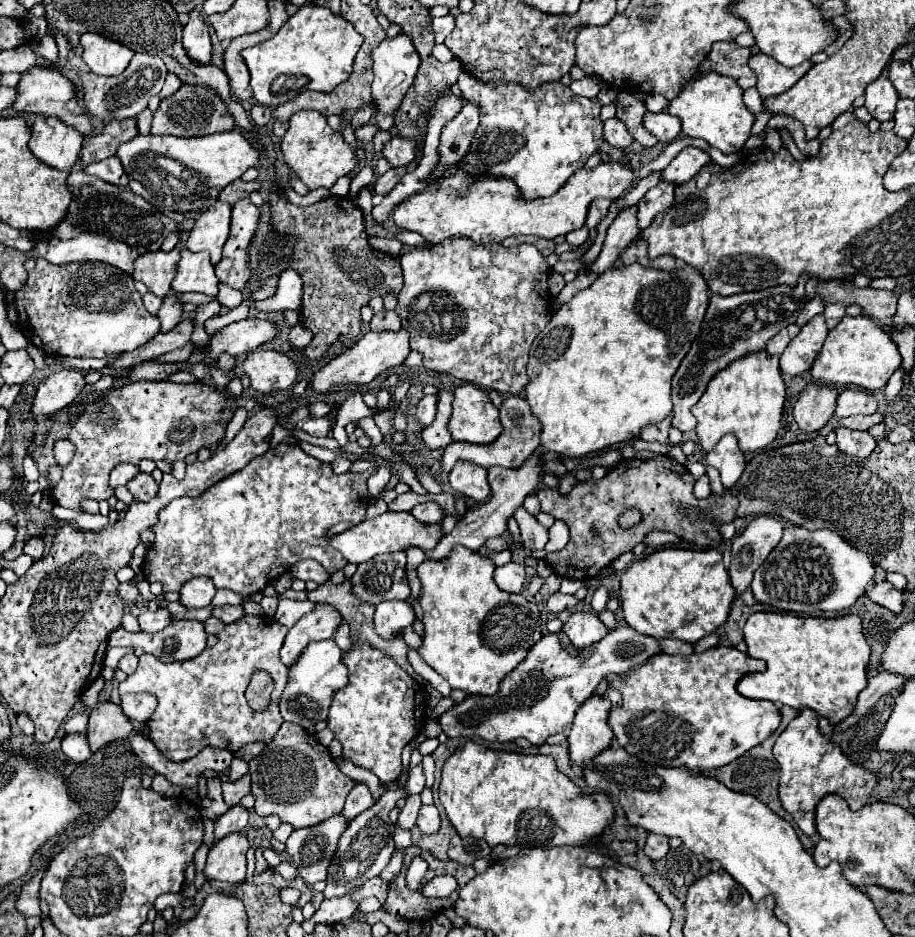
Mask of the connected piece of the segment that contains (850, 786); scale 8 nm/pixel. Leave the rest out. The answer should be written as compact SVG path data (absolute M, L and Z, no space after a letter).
M803 709L787 725L787 729L777 737L773 753L781 769L781 777L779 777L781 805L787 813L793 815L797 827L807 837L813 837L817 832L814 823L815 809L825 795L829 793L841 795L849 803L849 809L857 811L867 803L871 791L877 785L873 773L865 771L859 765L853 765L845 755L841 755L841 749L837 749L837 745L833 745L831 739L819 733L817 713L813 713L813 709Z

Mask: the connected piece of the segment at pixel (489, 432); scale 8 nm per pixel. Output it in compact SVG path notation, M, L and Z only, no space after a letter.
M461 385L455 389L449 431L453 441L481 445L493 443L501 435L499 409L491 403L485 389L477 385Z

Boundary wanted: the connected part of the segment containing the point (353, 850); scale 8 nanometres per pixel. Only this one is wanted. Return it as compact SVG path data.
M397 787L395 791L389 789L371 809L363 811L353 821L349 821L349 827L339 841L337 857L333 857L333 865L329 867L329 879L327 879L329 899L331 897L341 897L341 895L361 887L371 877L377 877L383 871L383 867L389 863L391 853L395 849L393 835L391 835L395 825L389 821L387 813L397 805L399 799L405 799L405 797L407 797L407 791L403 787Z

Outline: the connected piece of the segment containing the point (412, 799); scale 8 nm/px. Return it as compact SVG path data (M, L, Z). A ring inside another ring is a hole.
M409 795L405 807L403 807L401 813L399 813L397 825L403 827L403 829L411 829L411 827L415 825L415 821L417 821L419 809L421 809L421 799L419 799L419 795Z

